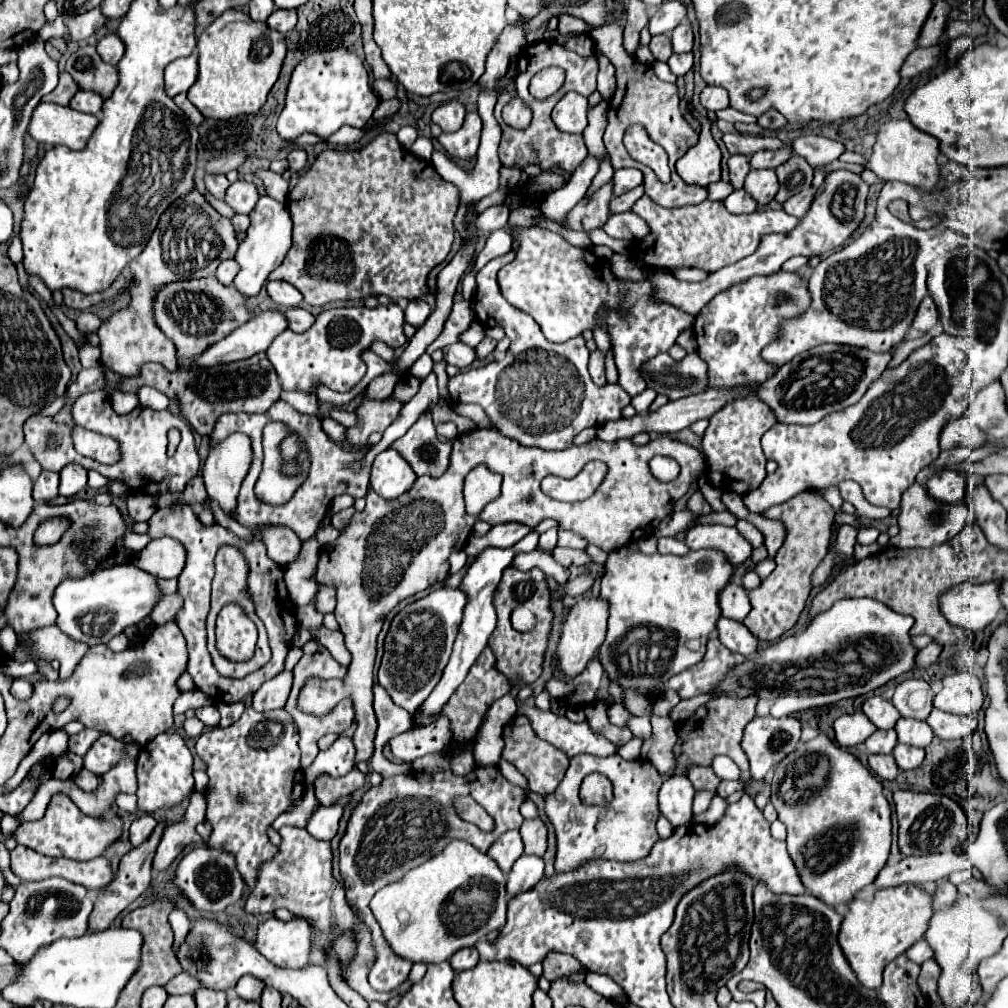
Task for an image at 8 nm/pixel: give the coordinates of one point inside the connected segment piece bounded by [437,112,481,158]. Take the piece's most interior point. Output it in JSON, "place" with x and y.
{"place":[463,143]}

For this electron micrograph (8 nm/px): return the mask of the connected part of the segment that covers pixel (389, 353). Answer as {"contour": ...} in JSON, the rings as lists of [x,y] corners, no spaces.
{"contour":[[[375,342],[375,344],[371,344],[369,346],[377,356],[381,356],[383,360],[387,360],[387,362],[395,362],[395,354],[393,354],[393,350],[387,346],[387,344],[383,344],[383,342]]]}

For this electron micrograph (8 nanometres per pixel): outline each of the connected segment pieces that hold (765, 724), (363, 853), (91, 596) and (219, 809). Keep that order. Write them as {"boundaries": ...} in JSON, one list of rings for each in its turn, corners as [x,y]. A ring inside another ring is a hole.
{"boundaries":[[[[783,716],[783,718],[753,718],[747,728],[745,728],[745,736],[741,740],[741,748],[749,760],[749,772],[753,780],[763,780],[767,774],[773,772],[773,768],[785,758],[789,756],[795,746],[799,744],[801,738],[801,724],[797,718],[793,716]]],[[[485,766],[475,768],[467,776],[455,776],[453,772],[447,772],[445,776],[427,776],[421,772],[395,774],[383,778],[379,786],[371,786],[371,790],[357,804],[347,824],[347,832],[339,844],[339,866],[347,888],[349,906],[365,924],[369,924],[373,932],[377,962],[371,968],[369,984],[375,990],[391,992],[393,988],[397,988],[397,984],[401,984],[401,980],[409,976],[413,962],[395,956],[395,952],[389,948],[369,908],[369,900],[373,898],[373,894],[383,886],[401,880],[409,870],[441,852],[441,848],[445,848],[449,840],[463,838],[469,840],[475,848],[481,848],[481,852],[487,852],[497,836],[507,830],[521,828],[523,816],[519,812],[519,806],[525,800],[525,790],[509,784],[503,776],[493,776],[491,772],[495,772],[495,768]],[[453,796],[473,796],[495,820],[495,828],[491,832],[483,832],[473,824],[463,824],[463,820],[459,820],[453,810]]],[[[131,562],[95,570],[79,578],[63,578],[53,594],[57,628],[71,640],[87,646],[107,644],[125,628],[137,626],[141,620],[145,620],[159,596],[161,590],[157,588],[157,578]]],[[[247,708],[235,724],[203,732],[195,748],[199,758],[207,764],[211,778],[207,820],[213,826],[213,834],[207,846],[225,850],[237,860],[237,870],[247,884],[247,892],[251,892],[261,862],[277,854],[277,846],[267,838],[267,826],[303,794],[305,776],[299,766],[297,724],[285,710],[259,714]]]]}

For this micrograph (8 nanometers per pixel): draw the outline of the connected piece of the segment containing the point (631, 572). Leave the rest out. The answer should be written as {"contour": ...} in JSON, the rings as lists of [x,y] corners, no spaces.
{"contour":[[[621,548],[619,552],[609,552],[605,570],[607,572],[601,580],[599,598],[609,602],[609,630],[605,642],[597,652],[597,658],[611,682],[617,682],[623,690],[649,690],[655,684],[681,674],[701,660],[707,640],[721,616],[719,590],[725,588],[733,574],[733,566],[721,560],[721,552],[701,550],[689,552],[685,556],[647,556],[643,552],[637,552],[637,556],[625,556],[625,548]]]}

